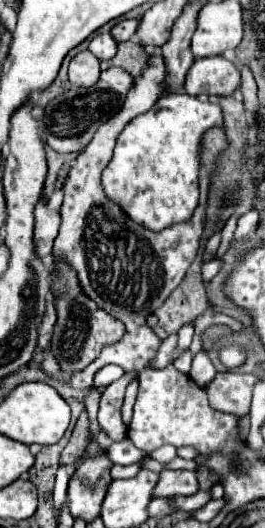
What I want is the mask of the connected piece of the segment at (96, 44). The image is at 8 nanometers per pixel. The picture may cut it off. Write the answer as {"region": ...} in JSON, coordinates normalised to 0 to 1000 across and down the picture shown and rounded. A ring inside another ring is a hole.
{"region":[[[358,66],[336,81],[336,97],[374,112],[374,116],[411,116],[442,100],[442,81],[419,66]]]}

